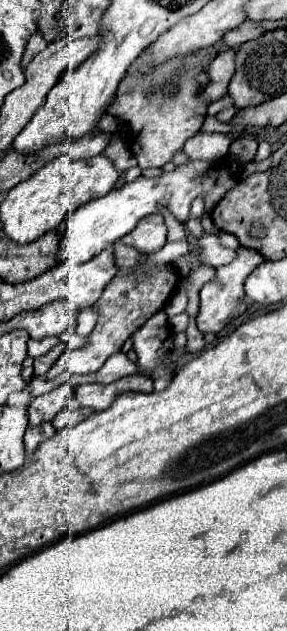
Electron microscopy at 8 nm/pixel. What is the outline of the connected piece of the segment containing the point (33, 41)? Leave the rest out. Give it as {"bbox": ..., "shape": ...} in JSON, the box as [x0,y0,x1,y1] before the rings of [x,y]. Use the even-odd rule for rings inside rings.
{"bbox":[23,28,47,66],"shape":[[[37,28],[37,30],[35,30],[35,34],[29,38],[27,52],[25,52],[25,58],[23,58],[23,66],[27,66],[27,64],[31,62],[31,58],[33,58],[37,52],[41,52],[45,46],[47,46],[47,42],[43,40],[43,34],[41,34],[41,30]]]}

